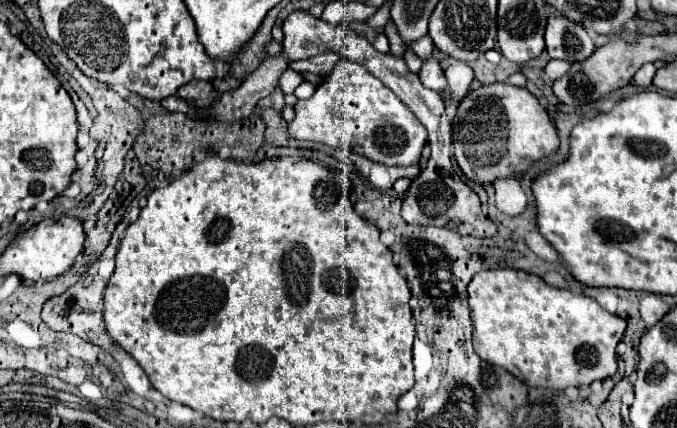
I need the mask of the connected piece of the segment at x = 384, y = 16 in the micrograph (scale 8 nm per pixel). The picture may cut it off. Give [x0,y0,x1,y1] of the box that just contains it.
[366,4,390,29]

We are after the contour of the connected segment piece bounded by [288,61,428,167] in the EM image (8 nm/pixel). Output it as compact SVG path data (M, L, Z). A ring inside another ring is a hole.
M342 61L330 79L310 99L298 101L294 109L296 117L288 125L288 133L294 139L348 149L390 167L416 165L428 139L426 127L422 127L414 113L380 79L374 79L366 67L350 61Z

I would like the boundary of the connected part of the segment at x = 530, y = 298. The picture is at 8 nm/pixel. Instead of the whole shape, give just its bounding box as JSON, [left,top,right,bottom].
[468,269,626,389]

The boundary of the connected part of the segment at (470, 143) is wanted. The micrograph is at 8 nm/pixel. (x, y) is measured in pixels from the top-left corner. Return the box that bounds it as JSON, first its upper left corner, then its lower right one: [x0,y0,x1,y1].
[452,83,560,185]

